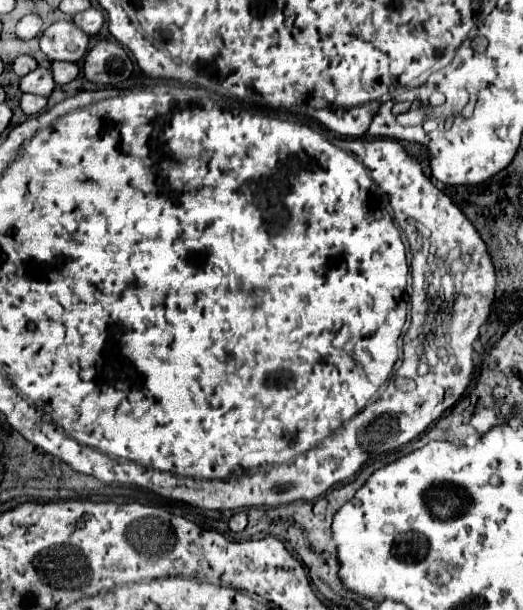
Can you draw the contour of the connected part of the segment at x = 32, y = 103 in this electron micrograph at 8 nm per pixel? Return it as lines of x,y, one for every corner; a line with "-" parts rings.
24,93
20,97
20,107
26,115
36,115
40,113
44,107
46,107
46,99
40,97
40,95
30,95
30,93

